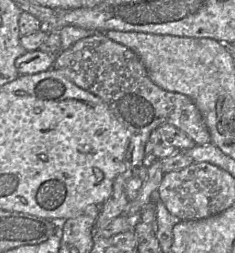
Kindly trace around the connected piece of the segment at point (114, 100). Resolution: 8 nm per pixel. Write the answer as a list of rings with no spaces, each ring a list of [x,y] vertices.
[[[94,33],[61,51],[56,56],[53,67],[77,86],[91,91],[105,101],[129,133],[124,166],[114,180],[111,195],[100,207],[93,226],[96,234],[121,215],[130,202],[127,184],[145,163],[145,146],[154,129],[163,124],[172,124],[197,144],[211,142],[210,132],[196,104],[182,93],[168,91],[156,85],[148,76],[140,57],[128,47],[108,38],[105,33]]]

